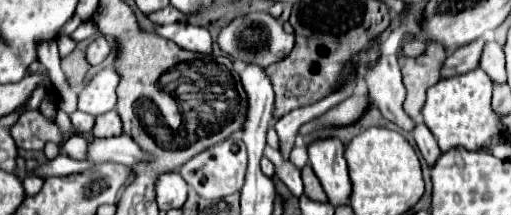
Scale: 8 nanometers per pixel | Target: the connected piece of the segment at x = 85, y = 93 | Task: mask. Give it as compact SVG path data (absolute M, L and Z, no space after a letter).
M115 68L99 70L79 92L77 110L87 112L91 116L101 116L109 110L115 110L117 94L115 88L119 84L119 76Z

